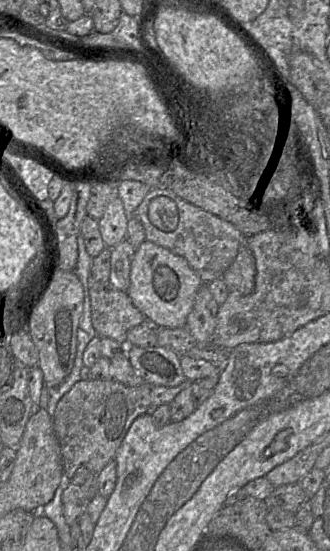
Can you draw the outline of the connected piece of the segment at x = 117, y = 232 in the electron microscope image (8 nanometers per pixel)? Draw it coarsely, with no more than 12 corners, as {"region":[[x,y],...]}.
{"region":[[114,198],[98,220],[107,248],[126,238],[128,219]]}

